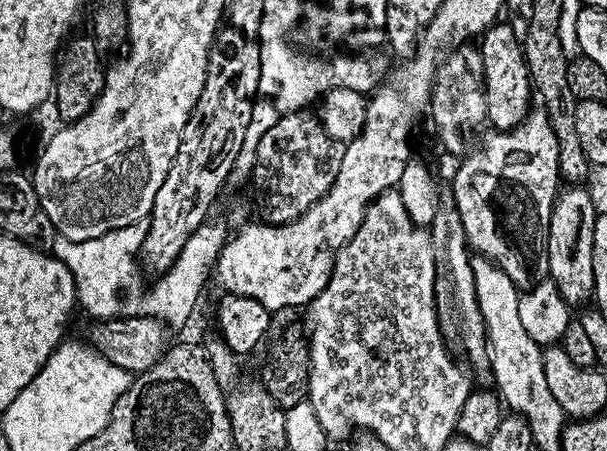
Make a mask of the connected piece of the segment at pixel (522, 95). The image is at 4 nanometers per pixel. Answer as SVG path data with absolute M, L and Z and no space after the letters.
M497 21L479 36L478 50L484 70L482 78L487 122L493 123L491 126L497 131L509 131L528 116L534 103L534 88L524 60L523 42L518 37L514 37L514 29L507 21Z

